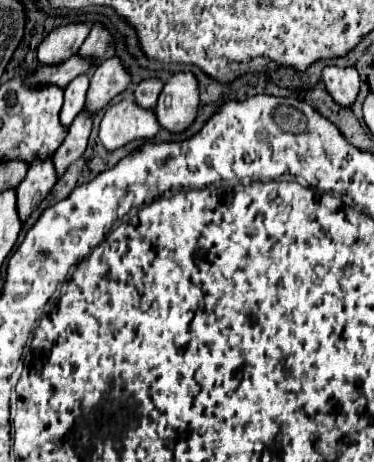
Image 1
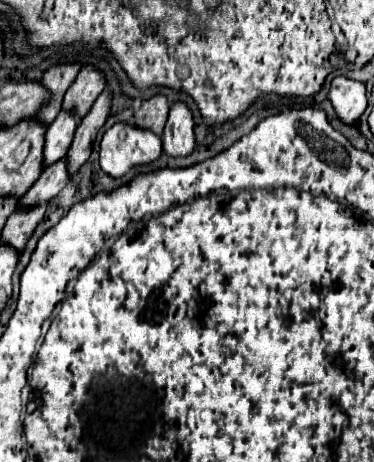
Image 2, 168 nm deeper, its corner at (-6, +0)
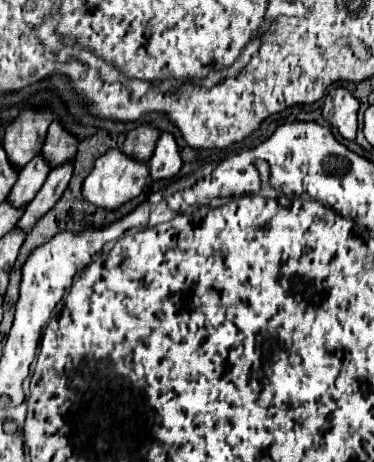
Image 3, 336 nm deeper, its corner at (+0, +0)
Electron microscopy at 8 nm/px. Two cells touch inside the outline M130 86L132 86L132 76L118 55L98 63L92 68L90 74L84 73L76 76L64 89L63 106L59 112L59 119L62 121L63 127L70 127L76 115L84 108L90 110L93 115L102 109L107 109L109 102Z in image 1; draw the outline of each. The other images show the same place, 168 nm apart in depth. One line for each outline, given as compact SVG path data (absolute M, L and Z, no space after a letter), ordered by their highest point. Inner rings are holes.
M118 55L98 63L90 73L85 108L93 115L109 107L109 102L132 86L132 76Z
M90 74L76 76L64 89L64 101L59 112L63 127L70 127L76 115L85 108L87 91L90 84Z

